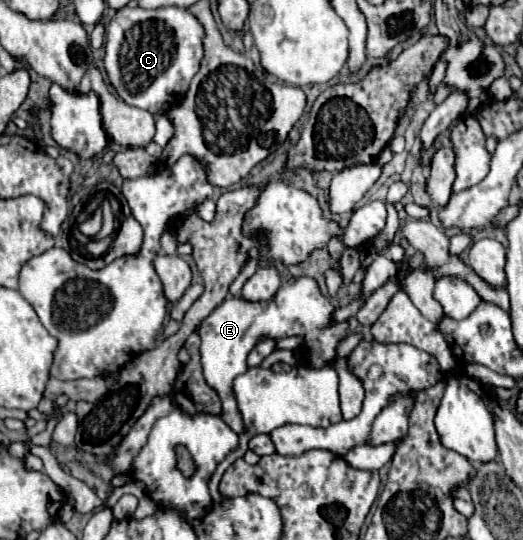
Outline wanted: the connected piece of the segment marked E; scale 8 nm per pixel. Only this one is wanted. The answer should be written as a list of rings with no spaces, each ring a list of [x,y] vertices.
[[[298,278],[286,282],[276,298],[270,298],[268,302],[244,302],[242,298],[226,298],[204,322],[200,324],[200,338],[202,338],[202,370],[204,380],[208,386],[212,386],[220,400],[222,400],[222,420],[236,432],[244,434],[246,426],[242,420],[242,414],[236,404],[236,396],[232,392],[232,382],[238,374],[246,372],[246,358],[250,350],[256,346],[256,342],[264,336],[270,338],[284,338],[284,336],[302,336],[302,354],[304,364],[308,366],[326,366],[334,362],[336,358],[336,346],[346,336],[348,324],[330,324],[334,306],[328,302],[326,296],[320,294],[318,284],[312,278]]]

